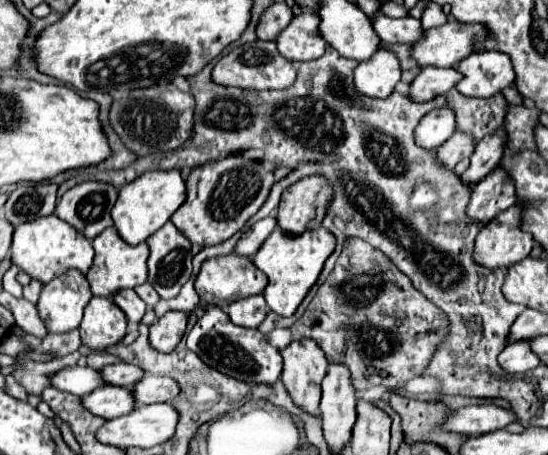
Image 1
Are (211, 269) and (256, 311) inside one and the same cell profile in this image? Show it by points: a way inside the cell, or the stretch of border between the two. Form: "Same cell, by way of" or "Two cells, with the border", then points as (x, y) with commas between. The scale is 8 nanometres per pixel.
Two cells, with the border (224, 308), (224, 306), (227, 306), (234, 300), (240, 298), (247, 298), (248, 296), (263, 294)

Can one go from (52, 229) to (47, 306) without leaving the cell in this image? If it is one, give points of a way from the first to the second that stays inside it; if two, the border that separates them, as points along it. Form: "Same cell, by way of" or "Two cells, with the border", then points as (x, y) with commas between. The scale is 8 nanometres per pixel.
Two cells, with the border (43, 285), (69, 269), (80, 270), (80, 272), (83, 272), (83, 275), (86, 275)

